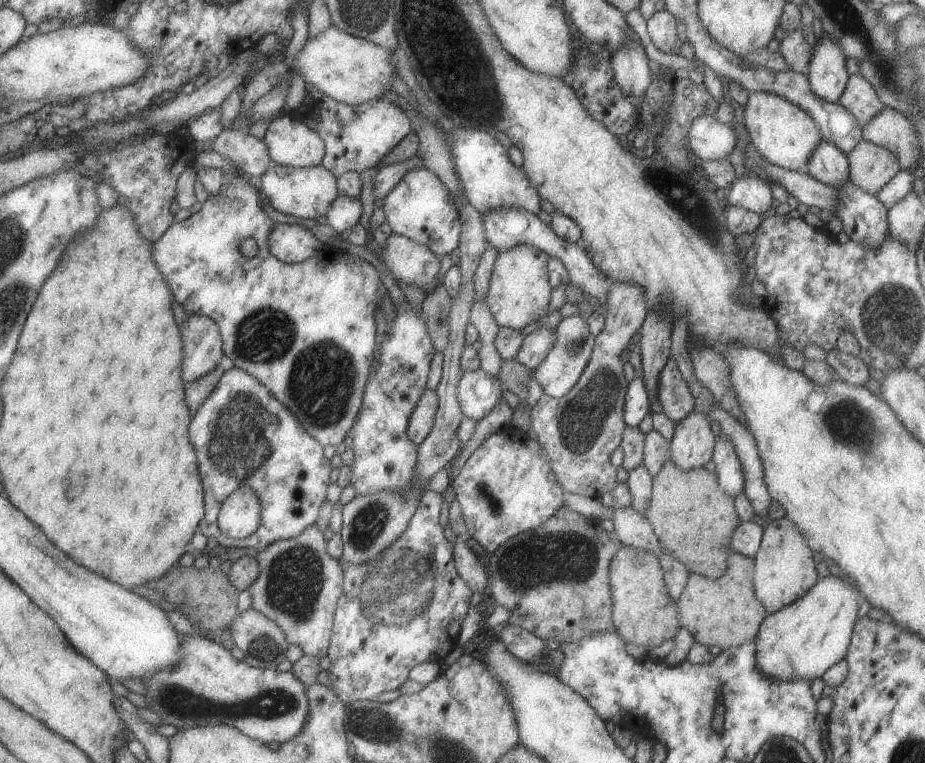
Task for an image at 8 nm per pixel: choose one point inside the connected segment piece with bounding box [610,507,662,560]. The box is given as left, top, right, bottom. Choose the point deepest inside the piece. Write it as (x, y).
(632, 529)

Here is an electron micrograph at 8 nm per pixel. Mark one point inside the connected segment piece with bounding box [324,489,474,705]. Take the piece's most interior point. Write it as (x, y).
(407, 607)

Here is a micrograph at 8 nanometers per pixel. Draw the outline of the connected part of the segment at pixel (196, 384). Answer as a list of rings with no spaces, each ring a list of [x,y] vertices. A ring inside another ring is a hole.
[[[226,354],[215,371],[202,378],[186,384],[187,405],[190,406],[191,417],[195,417],[207,398],[218,388],[223,376],[233,368],[234,361]]]

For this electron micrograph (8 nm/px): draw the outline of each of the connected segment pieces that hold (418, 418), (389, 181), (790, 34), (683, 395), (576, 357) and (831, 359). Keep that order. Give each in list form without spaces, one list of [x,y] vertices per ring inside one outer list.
[[[426,390],[418,408],[410,421],[410,438],[414,444],[421,445],[431,435],[436,426],[436,417],[440,408],[440,399],[436,391]]]
[[[420,155],[402,164],[386,166],[378,171],[373,181],[373,195],[377,202],[382,202],[400,184],[405,174],[414,167],[425,167]]]
[[[801,30],[785,31],[779,43],[778,52],[791,71],[806,75],[810,62],[810,50]]]
[[[671,357],[658,375],[656,397],[663,413],[673,423],[680,422],[693,411],[694,399]]]
[[[580,314],[567,317],[559,323],[556,329],[556,344],[547,359],[535,371],[536,381],[547,395],[554,398],[564,398],[579,384],[581,376],[586,372],[587,364],[594,351],[593,336],[587,330],[587,322]]]
[[[837,348],[826,352],[824,362],[836,373],[841,381],[853,385],[864,385],[867,382],[868,367],[858,357],[840,352]]]

